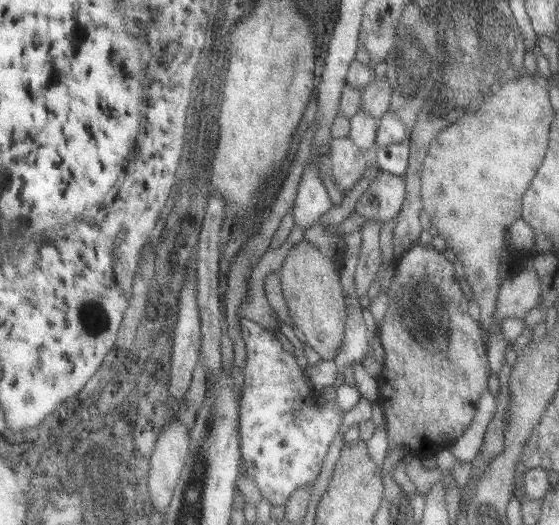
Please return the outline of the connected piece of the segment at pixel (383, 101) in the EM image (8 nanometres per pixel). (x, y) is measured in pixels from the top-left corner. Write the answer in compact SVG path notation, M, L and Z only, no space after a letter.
M386 77L373 78L360 90L360 107L378 123L388 111L391 96L392 87Z

